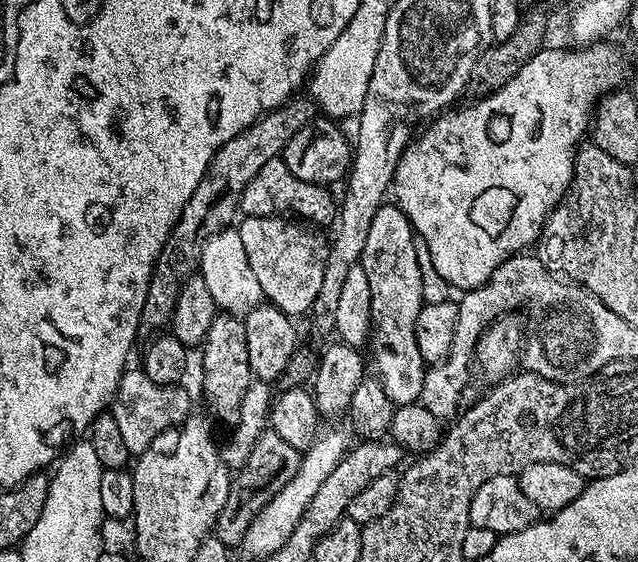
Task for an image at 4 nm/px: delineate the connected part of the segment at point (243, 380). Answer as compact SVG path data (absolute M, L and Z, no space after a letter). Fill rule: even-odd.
M222 312L211 323L211 331L207 331L201 351L201 385L205 388L205 401L210 409L208 412L232 422L238 416L250 381L254 379L247 359L247 331L244 320L232 313Z

